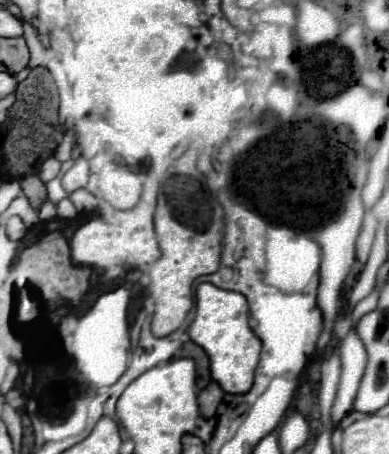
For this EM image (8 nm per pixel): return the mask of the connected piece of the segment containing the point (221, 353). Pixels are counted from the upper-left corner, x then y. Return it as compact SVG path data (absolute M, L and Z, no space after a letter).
M200 284L196 288L196 316L188 326L188 336L204 348L210 358L210 374L228 394L244 394L254 382L254 370L260 356L260 340L248 324L248 302L240 292Z

